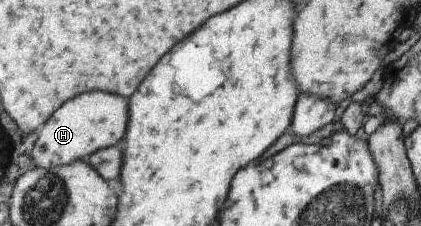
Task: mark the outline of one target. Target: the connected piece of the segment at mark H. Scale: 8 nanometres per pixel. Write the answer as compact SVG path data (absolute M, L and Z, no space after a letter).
M88 91L70 101L66 101L58 111L38 126L35 133L35 144L31 151L31 163L39 168L67 164L74 160L84 160L94 151L116 145L126 127L126 97Z

